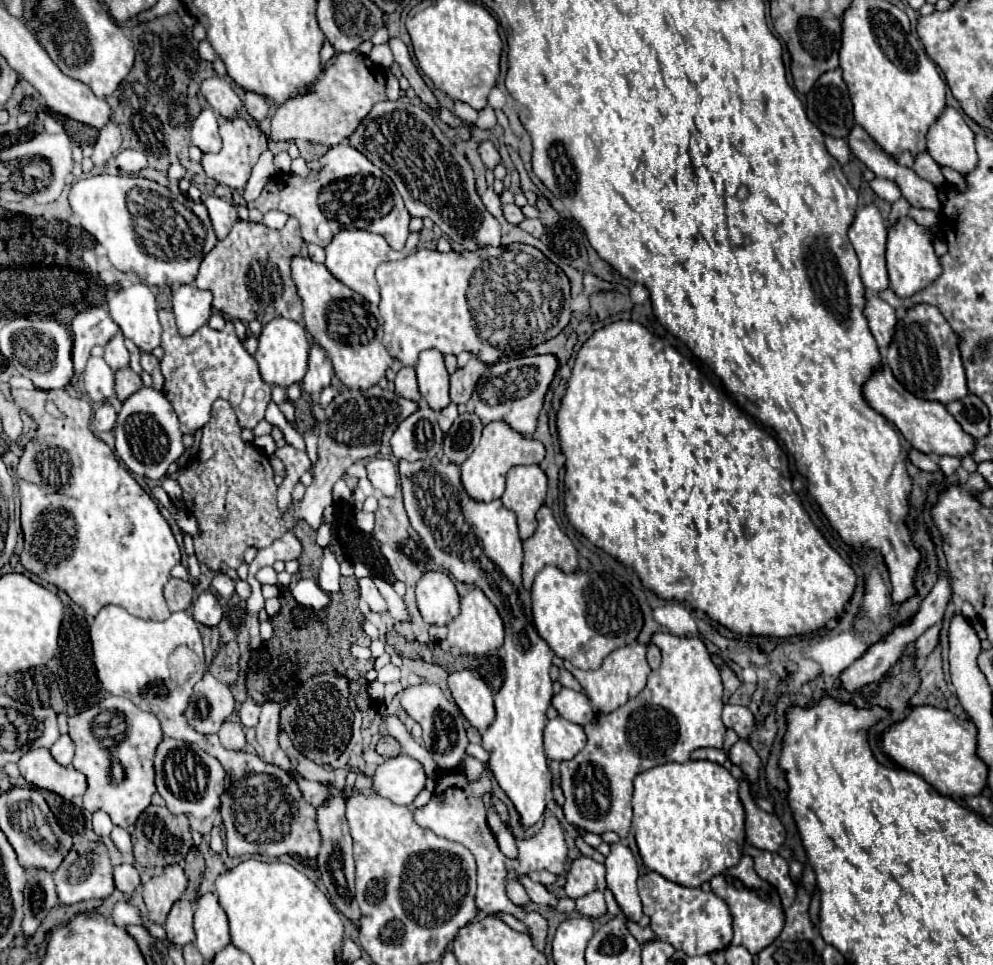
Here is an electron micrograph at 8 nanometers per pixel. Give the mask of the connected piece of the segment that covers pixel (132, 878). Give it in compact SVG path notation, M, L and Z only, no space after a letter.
M121 864L113 870L113 880L115 888L119 888L125 894L133 894L135 888L139 886L139 874L131 864Z

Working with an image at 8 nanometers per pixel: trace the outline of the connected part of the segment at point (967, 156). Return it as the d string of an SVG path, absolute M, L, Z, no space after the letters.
M945 106L941 116L929 126L927 152L937 164L963 174L977 166L975 134L955 108Z

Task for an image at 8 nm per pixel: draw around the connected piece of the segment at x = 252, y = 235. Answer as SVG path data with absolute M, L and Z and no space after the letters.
M289 218L283 230L271 230L265 224L239 220L231 228L229 236L225 240L219 240L215 248L203 258L195 286L201 290L209 290L213 294L213 308L227 314L227 318L231 320L241 320L241 322L259 320L261 324L267 324L269 320L275 318L289 318L293 322L301 322L303 318L301 298L297 296L297 286L293 284L291 278L291 260L293 256L299 256L301 244L303 238L295 218Z

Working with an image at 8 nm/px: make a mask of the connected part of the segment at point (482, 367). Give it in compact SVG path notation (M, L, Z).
M471 358L467 362L465 368L457 370L451 376L451 402L453 404L467 404L467 400L473 394L473 388L477 384L477 380L481 378L481 374L487 370L489 366L479 362L477 358Z

